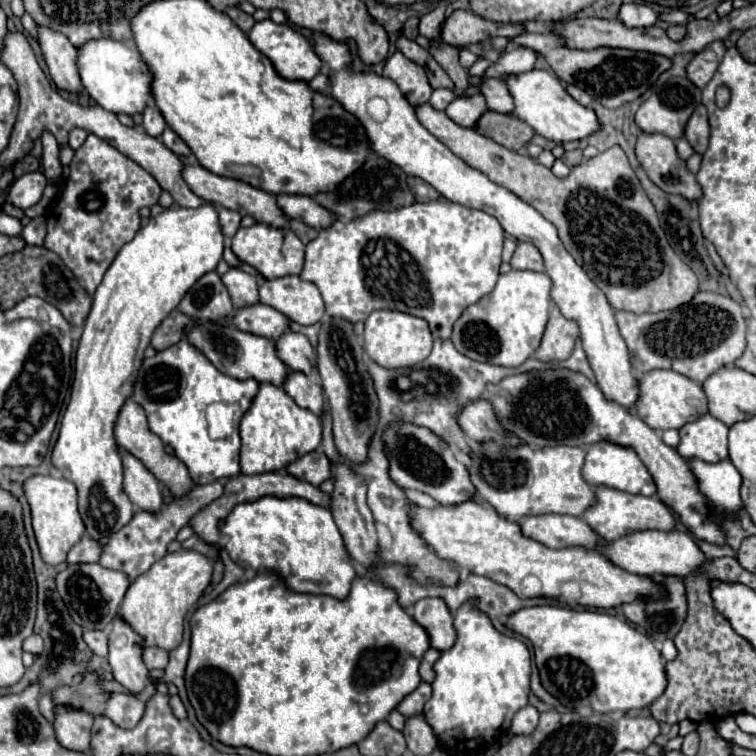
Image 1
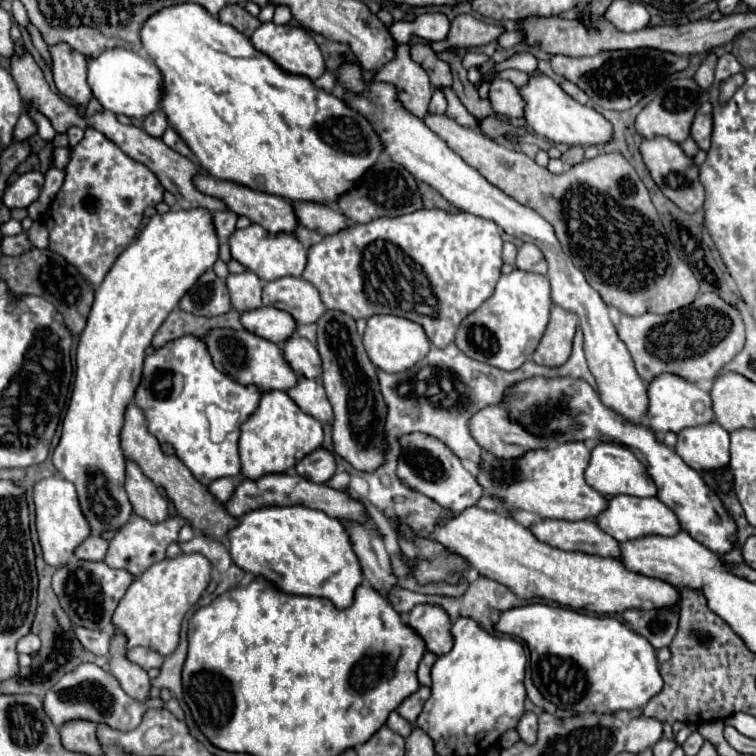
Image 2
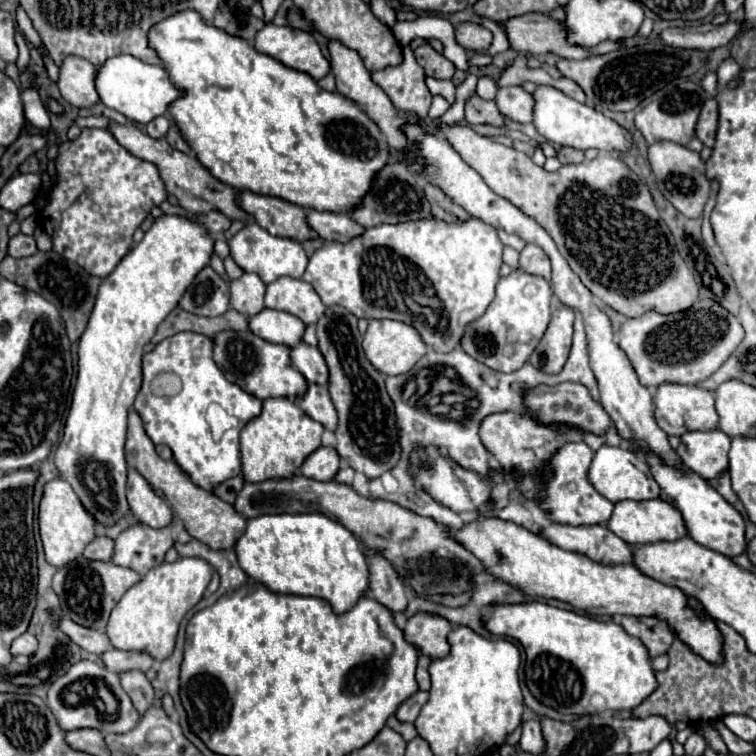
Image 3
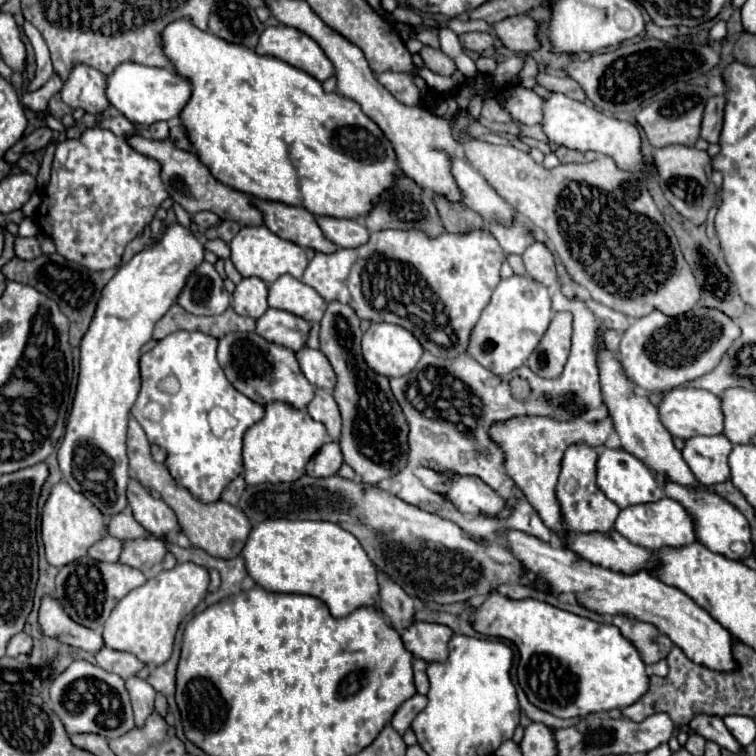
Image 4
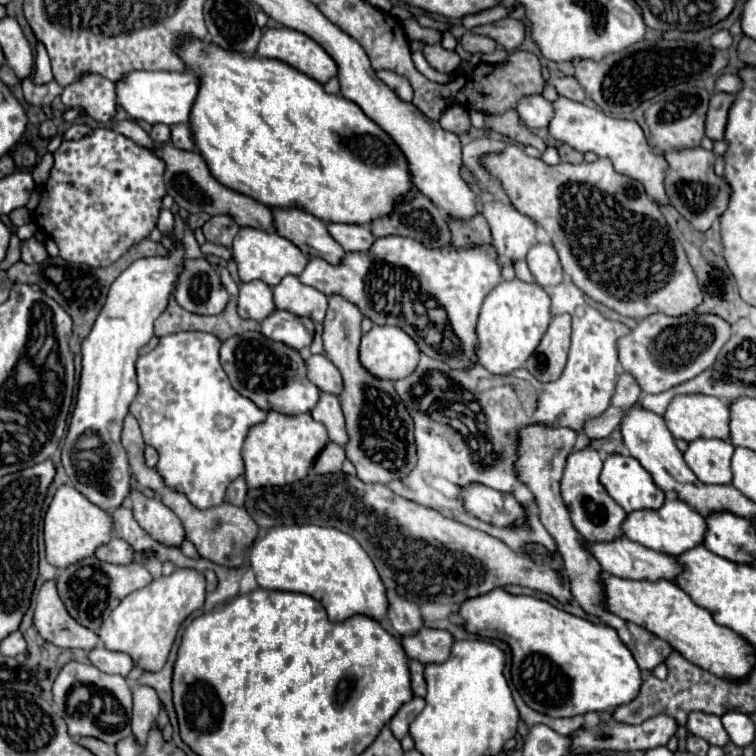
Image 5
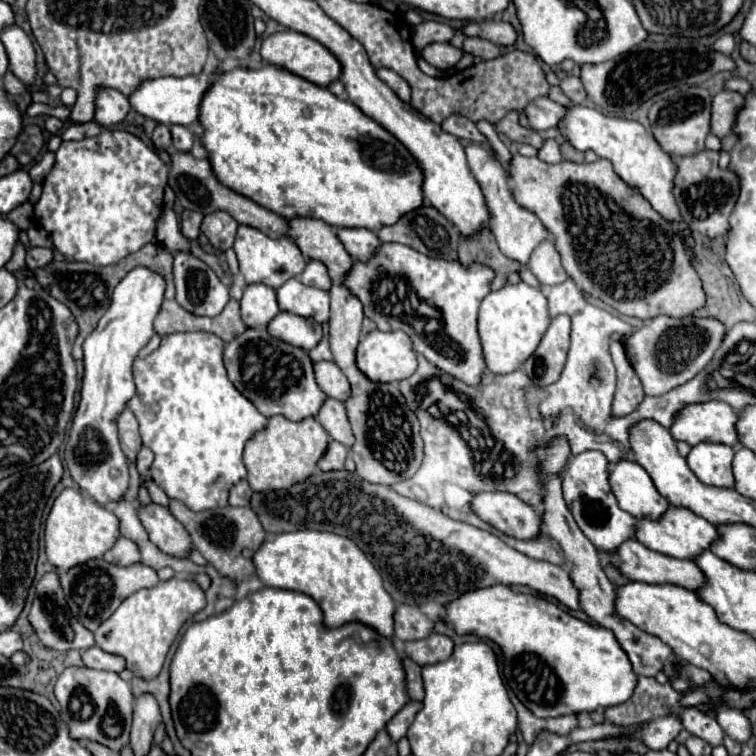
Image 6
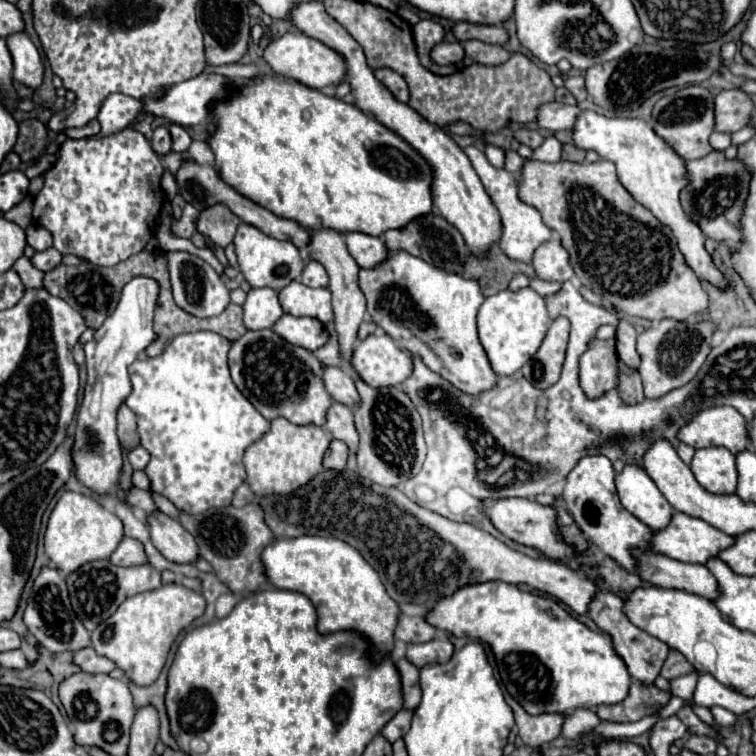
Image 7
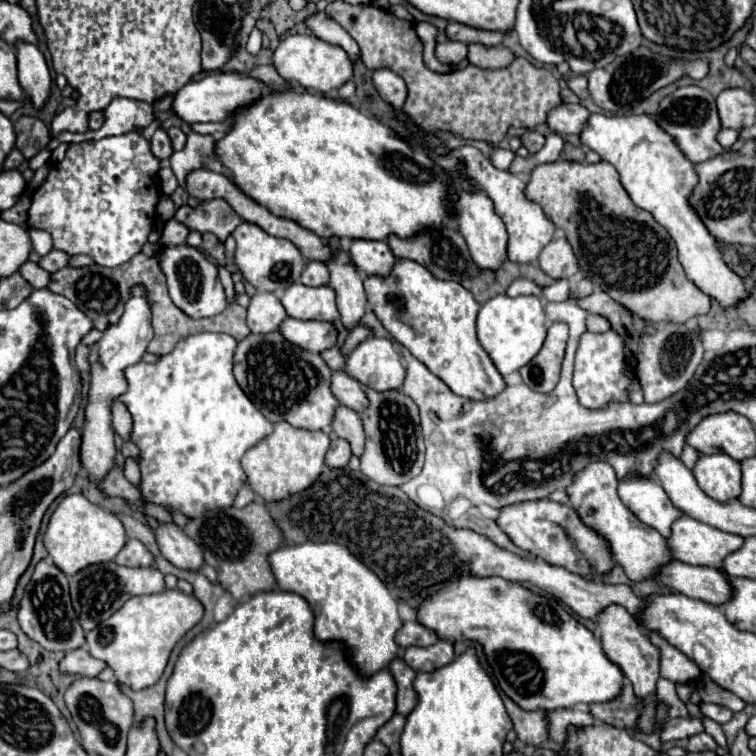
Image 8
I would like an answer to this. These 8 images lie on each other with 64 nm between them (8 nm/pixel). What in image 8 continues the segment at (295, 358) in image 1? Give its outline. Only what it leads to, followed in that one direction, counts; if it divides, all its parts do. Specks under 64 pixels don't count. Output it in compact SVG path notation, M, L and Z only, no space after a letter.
M342 370L332 372L330 390L332 390L332 394L336 396L336 400L342 406L348 406L348 408L356 410L358 414L364 412L364 406L368 406L368 398L364 394L364 386L356 378L348 376Z

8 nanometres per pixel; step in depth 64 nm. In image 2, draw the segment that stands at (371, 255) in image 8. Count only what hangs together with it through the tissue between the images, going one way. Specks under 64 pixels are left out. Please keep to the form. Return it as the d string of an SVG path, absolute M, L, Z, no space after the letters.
M290 202L294 208L294 214L300 224L304 224L310 230L324 234L332 234L332 230L340 230L340 226L348 226L348 220L340 210L334 210L320 202Z

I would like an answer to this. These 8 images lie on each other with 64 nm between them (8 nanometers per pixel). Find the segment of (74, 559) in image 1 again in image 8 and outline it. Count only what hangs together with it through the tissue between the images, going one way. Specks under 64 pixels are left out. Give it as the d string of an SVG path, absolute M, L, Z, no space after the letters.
M128 540L120 550L120 554L116 554L114 562L120 566L136 568L136 566L152 566L154 558L140 540Z

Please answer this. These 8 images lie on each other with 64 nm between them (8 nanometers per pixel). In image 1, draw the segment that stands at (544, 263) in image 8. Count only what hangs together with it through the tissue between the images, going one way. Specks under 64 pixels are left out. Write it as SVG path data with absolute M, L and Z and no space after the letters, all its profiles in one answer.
M518 242L516 252L514 252L512 260L510 260L510 266L514 270L536 270L536 272L544 270L542 256L536 250L536 246L532 246L530 242Z

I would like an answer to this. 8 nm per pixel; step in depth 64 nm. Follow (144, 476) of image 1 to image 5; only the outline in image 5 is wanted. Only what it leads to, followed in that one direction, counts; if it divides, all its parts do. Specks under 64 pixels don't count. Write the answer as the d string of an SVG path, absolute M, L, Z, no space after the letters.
M130 490L130 502L136 522L158 542L166 546L180 546L186 538L180 518L164 506L158 498L148 498L140 490Z

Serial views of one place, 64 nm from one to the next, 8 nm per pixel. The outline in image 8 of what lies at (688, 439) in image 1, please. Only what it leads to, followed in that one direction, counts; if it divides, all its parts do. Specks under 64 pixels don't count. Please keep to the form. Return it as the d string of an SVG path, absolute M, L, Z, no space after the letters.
M726 452L700 454L692 472L698 486L718 502L740 496L740 464Z

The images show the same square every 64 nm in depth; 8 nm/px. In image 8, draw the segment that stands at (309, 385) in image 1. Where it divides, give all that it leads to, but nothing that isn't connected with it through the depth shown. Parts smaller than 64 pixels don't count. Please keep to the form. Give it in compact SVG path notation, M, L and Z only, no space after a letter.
M338 406L332 418L332 432L344 438L352 446L352 454L360 456L364 452L364 428L360 426L360 416L346 406Z

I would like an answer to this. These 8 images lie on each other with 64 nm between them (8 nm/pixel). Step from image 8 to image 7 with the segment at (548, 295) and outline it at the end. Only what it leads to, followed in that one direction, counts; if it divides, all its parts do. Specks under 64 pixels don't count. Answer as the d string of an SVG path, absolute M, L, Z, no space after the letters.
M528 278L530 280L530 286L540 294L540 296L548 296L552 294L552 290L560 290L560 284L550 284L550 282L544 282L540 278Z

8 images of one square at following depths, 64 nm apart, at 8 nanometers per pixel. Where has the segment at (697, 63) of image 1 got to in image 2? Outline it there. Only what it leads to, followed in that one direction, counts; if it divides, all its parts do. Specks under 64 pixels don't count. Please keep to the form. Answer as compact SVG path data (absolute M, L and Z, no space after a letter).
M712 52L704 58L704 62L698 66L696 74L694 74L694 80L698 82L698 86L702 90L708 90L708 86L712 84Z

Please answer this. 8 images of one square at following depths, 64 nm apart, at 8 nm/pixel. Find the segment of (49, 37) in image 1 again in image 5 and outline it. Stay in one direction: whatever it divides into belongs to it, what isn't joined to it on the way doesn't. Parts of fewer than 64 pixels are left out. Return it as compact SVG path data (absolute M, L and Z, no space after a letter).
M82 74L76 82L64 88L60 98L66 108L82 108L98 122L112 120L118 108L114 82L100 74Z

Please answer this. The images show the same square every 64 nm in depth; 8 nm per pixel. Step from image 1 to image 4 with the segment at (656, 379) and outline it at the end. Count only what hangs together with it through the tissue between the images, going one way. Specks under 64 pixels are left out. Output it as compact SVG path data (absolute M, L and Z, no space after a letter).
M672 388L662 394L658 404L660 422L676 438L692 438L692 434L720 434L724 424L724 414L720 414L720 398L708 390L698 388Z

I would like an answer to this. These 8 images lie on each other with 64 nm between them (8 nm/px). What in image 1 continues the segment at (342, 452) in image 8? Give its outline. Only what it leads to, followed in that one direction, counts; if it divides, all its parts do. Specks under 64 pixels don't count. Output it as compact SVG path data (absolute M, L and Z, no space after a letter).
M310 452L304 454L302 458L298 458L296 462L290 462L286 466L286 472L298 480L304 480L312 486L320 486L324 480L330 478L330 470L332 464L326 458L326 454L318 454L318 452Z

